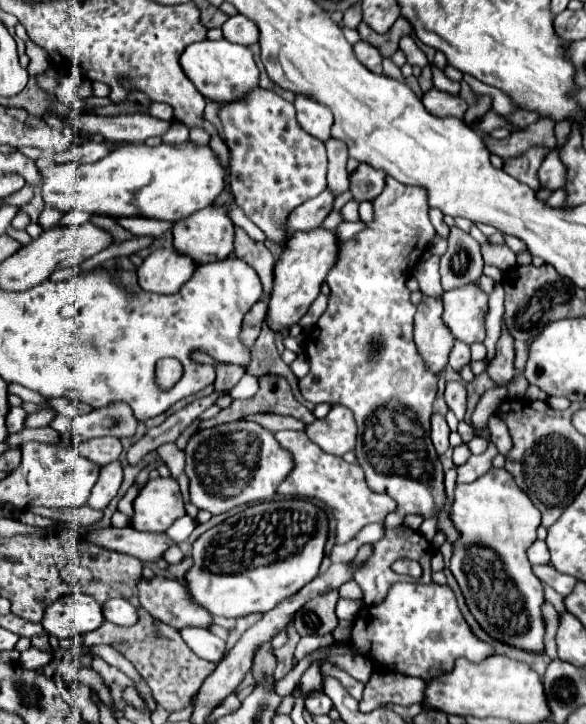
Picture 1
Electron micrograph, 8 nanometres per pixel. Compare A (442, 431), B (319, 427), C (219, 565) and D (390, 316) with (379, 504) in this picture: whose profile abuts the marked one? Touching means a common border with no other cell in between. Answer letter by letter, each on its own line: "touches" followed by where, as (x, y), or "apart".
A: apart
B: touches (319, 446)
C: touches (300, 497)
D: touches (371, 488)

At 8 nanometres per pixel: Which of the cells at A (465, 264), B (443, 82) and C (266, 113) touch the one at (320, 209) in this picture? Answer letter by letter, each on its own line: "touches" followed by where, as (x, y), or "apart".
A: apart
B: apart
C: touches (299, 205)

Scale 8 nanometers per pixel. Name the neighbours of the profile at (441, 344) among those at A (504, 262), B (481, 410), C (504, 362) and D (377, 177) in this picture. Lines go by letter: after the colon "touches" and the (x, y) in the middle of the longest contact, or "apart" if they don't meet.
A: apart
B: apart
C: apart
D: apart

